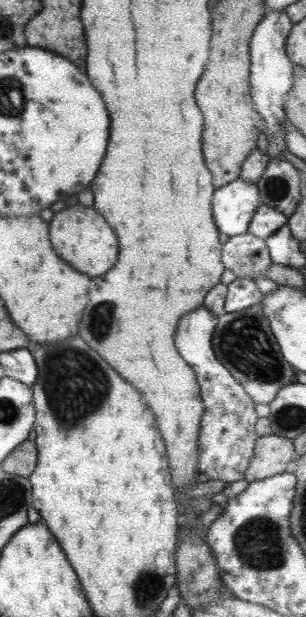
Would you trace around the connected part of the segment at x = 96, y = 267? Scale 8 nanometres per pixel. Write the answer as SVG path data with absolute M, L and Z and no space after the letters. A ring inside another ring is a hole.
M66 206L64 210L53 214L47 224L53 252L60 260L65 260L69 266L73 266L77 272L95 278L111 270L111 266L117 262L119 246L115 234L93 208L81 208L81 206L67 208Z

